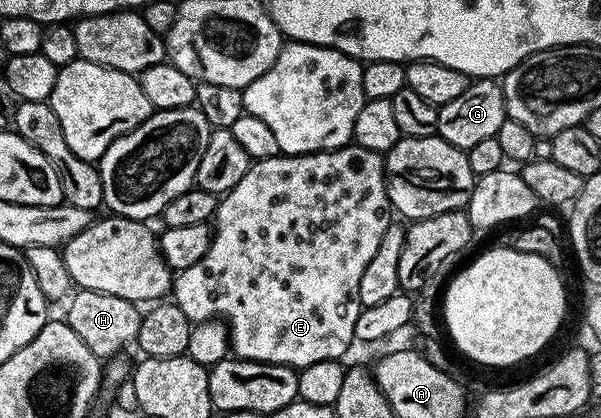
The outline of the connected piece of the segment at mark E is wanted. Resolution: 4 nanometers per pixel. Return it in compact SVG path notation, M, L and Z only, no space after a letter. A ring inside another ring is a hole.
M354 145L339 147L336 151L318 151L312 155L284 155L282 153L268 159L256 159L251 168L229 189L226 195L218 200L213 220L211 244L197 265L189 265L189 269L178 272L173 279L173 302L189 317L192 324L207 323L218 319L227 324L229 351L234 358L258 363L272 363L302 369L309 365L317 365L317 361L330 359L342 360L343 354L356 342L355 330L360 313L359 290L361 276L365 274L365 265L373 261L373 253L377 253L377 245L381 245L381 237L385 237L385 229L393 222L393 208L387 196L387 177L385 159L375 151L361 149Z

